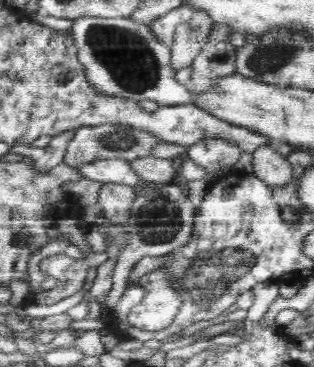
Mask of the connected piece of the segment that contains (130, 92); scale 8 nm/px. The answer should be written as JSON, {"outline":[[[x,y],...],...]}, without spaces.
{"outline":[[[76,16],[68,30],[78,50],[86,83],[102,97],[141,103],[154,101],[160,107],[190,105],[189,85],[182,85],[172,67],[172,51],[156,36],[152,25],[105,16]]]}

